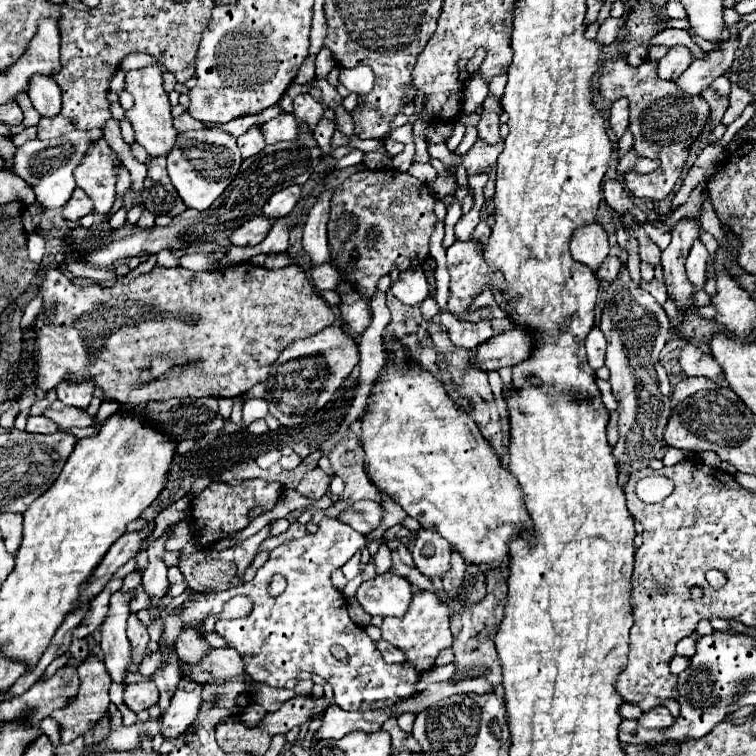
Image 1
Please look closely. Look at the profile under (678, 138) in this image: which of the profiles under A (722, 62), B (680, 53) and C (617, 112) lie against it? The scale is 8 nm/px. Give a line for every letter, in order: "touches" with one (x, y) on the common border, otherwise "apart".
A: touches (682, 92)
B: touches (661, 77)
C: touches (627, 106)

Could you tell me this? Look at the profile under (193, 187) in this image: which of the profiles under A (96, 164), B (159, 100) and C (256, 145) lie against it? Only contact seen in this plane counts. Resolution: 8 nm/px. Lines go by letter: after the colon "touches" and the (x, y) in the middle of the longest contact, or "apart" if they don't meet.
A: apart
B: touches (173, 145)
C: touches (238, 148)

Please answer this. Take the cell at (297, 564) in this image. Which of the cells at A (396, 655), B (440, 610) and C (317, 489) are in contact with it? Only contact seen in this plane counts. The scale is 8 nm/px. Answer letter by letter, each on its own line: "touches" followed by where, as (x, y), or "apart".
A: touches (382, 656)
B: touches (414, 666)
C: apart

